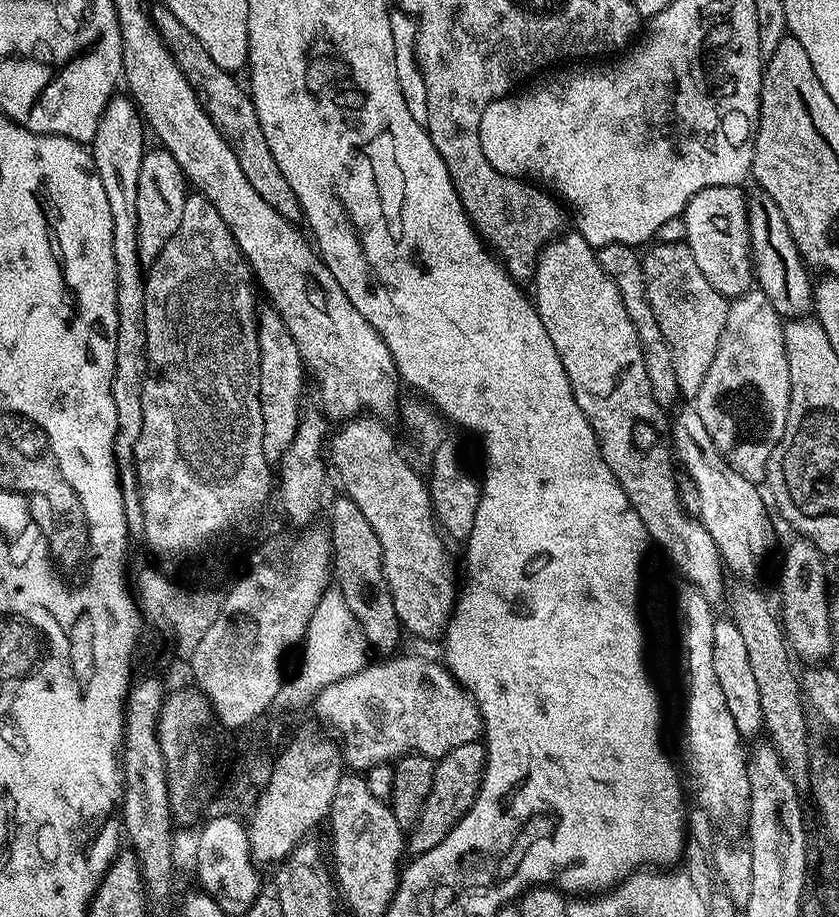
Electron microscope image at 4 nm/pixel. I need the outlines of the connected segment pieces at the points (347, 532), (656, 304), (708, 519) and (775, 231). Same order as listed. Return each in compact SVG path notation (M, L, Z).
M338 496L333 502L330 526L326 532L332 543L331 575L335 586L340 587L338 596L343 607L352 612L353 618L359 622L369 649L376 651L377 648L380 654L395 653L402 629L398 610L394 610L392 596L385 587L382 546L378 542L378 534L374 534L362 510L345 496Z
M656 242L648 250L648 253L643 253L642 263L650 310L654 310L654 318L658 322L658 330L662 330L662 338L666 338L666 346L670 346L670 358L674 358L674 374L678 377L681 397L694 398L698 390L702 390L702 382L706 382L710 362L714 362L714 354L726 326L729 301L721 292L714 290L706 274L698 270L698 262L694 260L694 254L690 254L687 243Z
M696 407L682 408L670 420L672 446L679 467L698 486L701 501L698 519L706 526L710 538L714 538L727 569L731 573L737 572L740 575L737 577L752 578L748 576L759 574L760 567L764 564L764 555L768 552L768 543L772 540L764 500L760 497L759 490L752 485L755 483L740 472L735 472L717 452L712 435L708 433L706 426L702 426L702 418Z
M753 187L753 192L747 193L748 201L748 229L750 230L750 242L752 243L752 267L754 269L754 280L759 291L770 298L774 310L782 318L804 318L813 311L812 289L814 287L813 277L808 277L810 273L809 265L805 264L794 238L790 234L790 226L786 226L786 218L782 218L782 210L770 198L770 194L763 192L760 187Z

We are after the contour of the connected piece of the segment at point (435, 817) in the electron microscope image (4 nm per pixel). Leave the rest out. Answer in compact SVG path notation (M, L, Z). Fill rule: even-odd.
M477 742L458 746L439 757L435 766L424 809L420 811L419 818L406 836L407 851L412 854L419 854L438 846L438 842L442 842L442 838L446 838L446 834L450 834L454 825L470 810L484 777L484 745Z

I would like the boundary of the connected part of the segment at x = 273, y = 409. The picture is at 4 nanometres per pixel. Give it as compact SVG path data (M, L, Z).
M264 306L259 309L256 322L258 330L258 346L260 347L260 401L262 402L262 450L268 459L269 465L279 465L287 448L294 442L295 434L298 432L302 405L304 400L304 376L306 380L306 369L304 359L298 350L298 342L286 330L286 322L277 314L276 309L271 306Z

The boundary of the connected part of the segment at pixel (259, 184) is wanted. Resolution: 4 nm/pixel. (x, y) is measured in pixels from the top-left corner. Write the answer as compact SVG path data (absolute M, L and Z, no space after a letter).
M163 4L152 6L150 15L165 46L170 49L171 56L178 62L179 69L190 82L200 105L214 122L215 128L223 134L228 145L234 150L238 166L241 167L242 174L245 175L250 186L254 187L265 202L274 206L274 210L278 210L282 218L293 222L299 221L302 216L300 202L269 150L251 97L245 91L242 92L233 73L226 72L220 66L215 65L202 42L195 38L186 26L182 26L182 22L174 17L167 7Z

